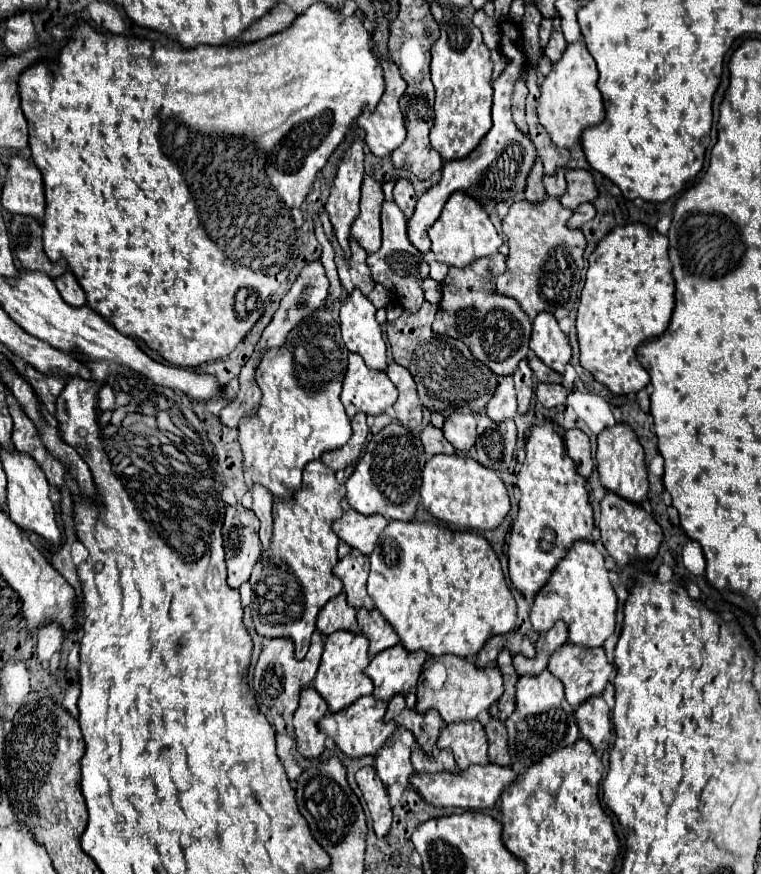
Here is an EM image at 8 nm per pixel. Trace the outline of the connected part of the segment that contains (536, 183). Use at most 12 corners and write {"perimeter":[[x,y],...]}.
{"perimeter":[[535,159],[525,187],[525,199],[543,201],[543,165]]}

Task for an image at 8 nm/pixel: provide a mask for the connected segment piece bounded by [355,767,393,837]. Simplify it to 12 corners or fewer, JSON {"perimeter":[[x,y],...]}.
{"perimeter":[[373,767],[355,773],[377,837],[391,827],[387,789]]}

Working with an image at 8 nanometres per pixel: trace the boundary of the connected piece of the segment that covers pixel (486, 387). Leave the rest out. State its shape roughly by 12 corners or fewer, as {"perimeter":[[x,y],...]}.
{"perimeter":[[437,305],[385,325],[423,407],[485,413],[497,375],[431,333]]}

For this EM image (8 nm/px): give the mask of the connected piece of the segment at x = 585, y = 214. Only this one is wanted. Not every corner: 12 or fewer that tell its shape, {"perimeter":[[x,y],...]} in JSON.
{"perimeter":[[581,203],[569,227],[577,229],[595,217],[593,203]]}

